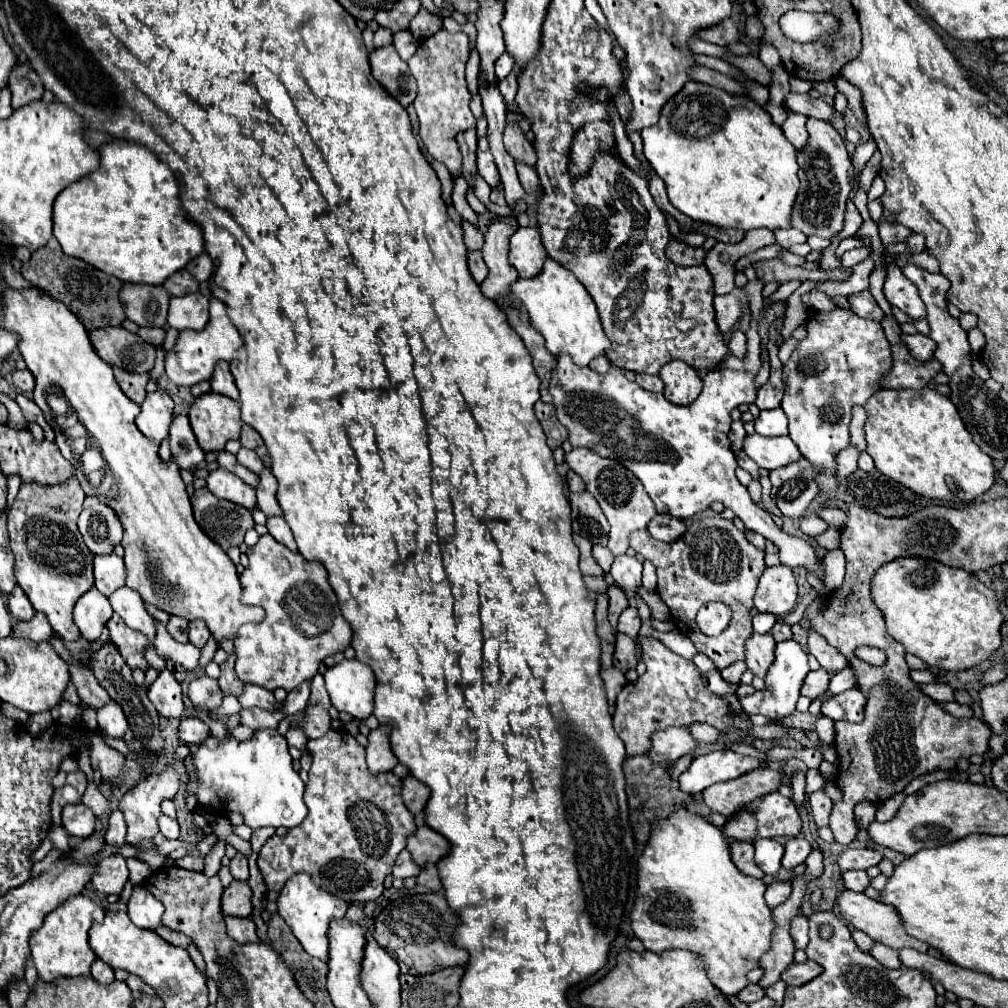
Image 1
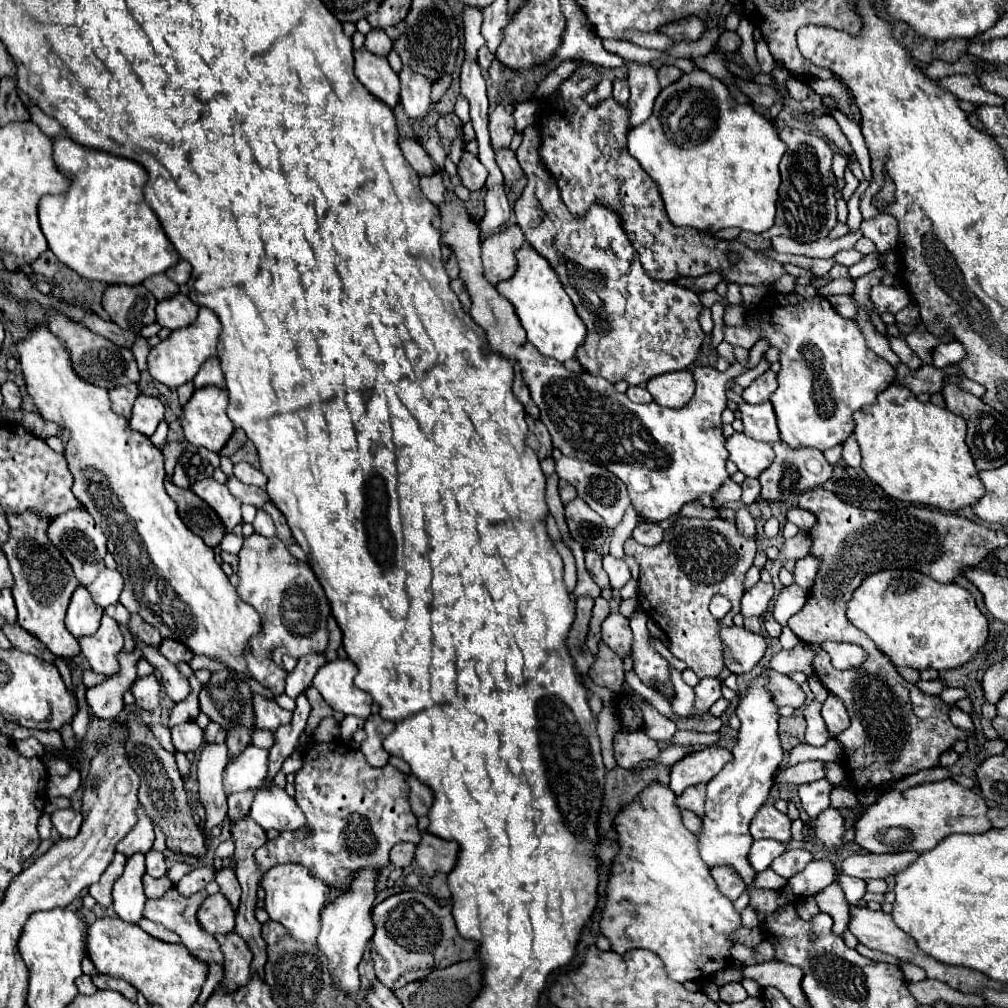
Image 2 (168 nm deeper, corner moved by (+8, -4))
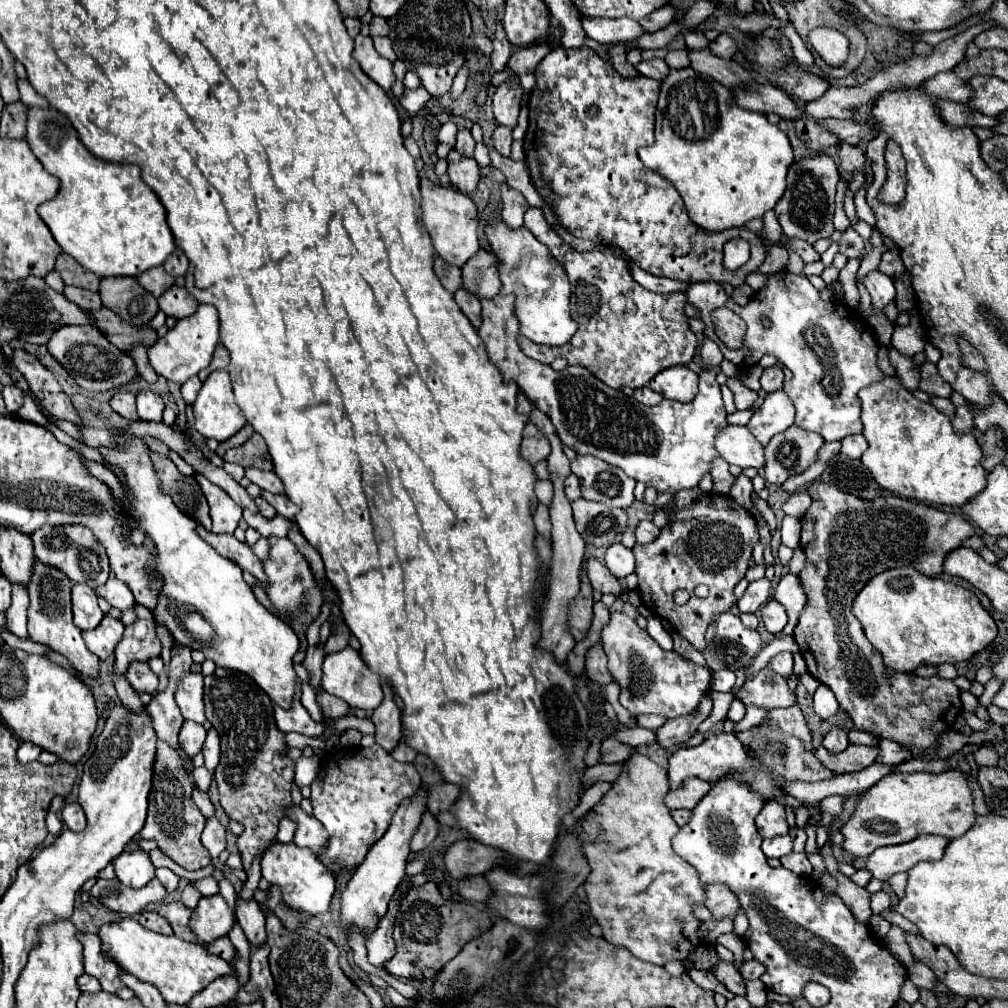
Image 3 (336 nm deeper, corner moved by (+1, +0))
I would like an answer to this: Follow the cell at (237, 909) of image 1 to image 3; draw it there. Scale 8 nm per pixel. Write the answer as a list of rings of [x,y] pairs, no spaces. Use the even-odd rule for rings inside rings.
[[[221,894],[201,898],[189,920],[191,932],[205,944],[229,934],[233,922],[235,922],[233,912]]]

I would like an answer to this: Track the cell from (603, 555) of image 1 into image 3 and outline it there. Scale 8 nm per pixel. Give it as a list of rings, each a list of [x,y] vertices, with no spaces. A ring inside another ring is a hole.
[[[589,558],[587,564],[585,564],[585,570],[587,570],[587,578],[589,578],[591,586],[595,590],[599,590],[601,594],[615,594],[615,596],[619,596],[623,592],[619,580],[597,558]]]

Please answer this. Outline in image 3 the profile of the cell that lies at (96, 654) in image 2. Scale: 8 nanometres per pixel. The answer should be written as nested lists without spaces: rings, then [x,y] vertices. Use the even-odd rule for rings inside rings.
[[[103,616],[101,624],[93,630],[83,632],[83,640],[87,644],[87,648],[99,658],[99,660],[107,660],[113,656],[115,646],[119,644],[119,640],[123,638],[123,624],[111,616]]]

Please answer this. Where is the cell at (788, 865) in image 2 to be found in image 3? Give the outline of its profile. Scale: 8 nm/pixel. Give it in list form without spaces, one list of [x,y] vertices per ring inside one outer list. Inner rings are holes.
[[[791,852],[791,854],[787,854],[787,856],[781,858],[781,864],[783,864],[787,870],[791,870],[791,872],[795,872],[795,874],[799,874],[799,876],[811,876],[811,872],[813,872],[813,866],[811,866],[811,862],[807,860],[807,854],[805,854],[805,852],[801,852],[801,854]]]

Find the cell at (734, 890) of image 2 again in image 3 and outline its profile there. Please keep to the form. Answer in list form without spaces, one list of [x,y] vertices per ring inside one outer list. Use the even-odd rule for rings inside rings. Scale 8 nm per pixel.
[[[715,884],[715,886],[707,886],[707,900],[705,906],[711,910],[715,920],[723,920],[723,918],[735,918],[739,912],[739,902],[735,898],[735,894],[731,894],[731,890],[727,890],[723,884]]]

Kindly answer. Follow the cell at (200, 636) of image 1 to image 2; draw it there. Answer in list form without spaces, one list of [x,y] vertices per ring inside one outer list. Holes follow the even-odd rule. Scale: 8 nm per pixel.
[[[164,638],[164,642],[160,644],[160,652],[172,660],[174,664],[176,662],[190,662],[192,660],[192,650],[188,650],[188,646],[184,646],[182,642],[178,640],[172,640],[172,638]]]

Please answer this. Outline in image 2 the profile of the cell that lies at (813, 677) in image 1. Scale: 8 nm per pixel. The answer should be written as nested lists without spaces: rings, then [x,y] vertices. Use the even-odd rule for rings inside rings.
[[[770,672],[770,688],[772,688],[772,696],[776,698],[778,706],[800,708],[806,702],[804,690],[786,674]]]

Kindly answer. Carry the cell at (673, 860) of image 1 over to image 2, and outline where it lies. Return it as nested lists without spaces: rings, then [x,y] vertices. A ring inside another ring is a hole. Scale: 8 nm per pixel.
[[[648,786],[628,810],[616,816],[616,830],[620,852],[612,862],[612,876],[606,890],[608,902],[600,920],[602,934],[612,942],[612,950],[618,954],[626,954],[634,948],[652,950],[662,958],[668,976],[676,982],[700,982],[732,966],[730,948],[736,944],[732,940],[734,932],[742,926],[740,912],[736,912],[734,902],[720,892],[710,866],[700,858],[698,836],[682,824],[676,794],[672,794],[668,786]]]

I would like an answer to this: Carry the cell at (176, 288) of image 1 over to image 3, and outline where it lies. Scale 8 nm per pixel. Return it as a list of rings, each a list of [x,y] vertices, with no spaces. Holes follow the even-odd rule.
[[[155,266],[155,268],[151,268],[151,270],[143,272],[143,274],[139,274],[137,280],[139,280],[139,284],[141,284],[147,292],[151,292],[155,298],[159,298],[159,296],[163,294],[163,290],[171,288],[173,282],[175,282],[173,276],[169,276],[169,274],[163,270],[163,266]]]

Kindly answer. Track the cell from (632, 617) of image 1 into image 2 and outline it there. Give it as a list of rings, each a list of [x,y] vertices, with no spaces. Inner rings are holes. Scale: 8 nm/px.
[[[620,612],[610,614],[602,622],[602,640],[622,658],[624,654],[630,654],[632,646],[632,630],[628,626],[628,618],[624,618]]]

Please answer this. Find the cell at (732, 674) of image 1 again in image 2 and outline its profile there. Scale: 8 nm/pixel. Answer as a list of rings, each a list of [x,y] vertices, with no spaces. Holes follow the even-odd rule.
[[[712,676],[712,678],[702,678],[700,684],[694,688],[696,692],[696,714],[704,714],[718,698],[722,698],[722,680]]]

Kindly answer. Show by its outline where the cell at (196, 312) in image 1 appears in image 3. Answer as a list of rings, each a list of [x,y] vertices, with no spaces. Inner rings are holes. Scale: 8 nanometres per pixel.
[[[171,286],[161,298],[159,298],[159,308],[167,314],[173,316],[177,320],[191,316],[197,310],[199,302],[195,298],[191,298],[191,294],[187,294],[185,288],[179,286]]]

